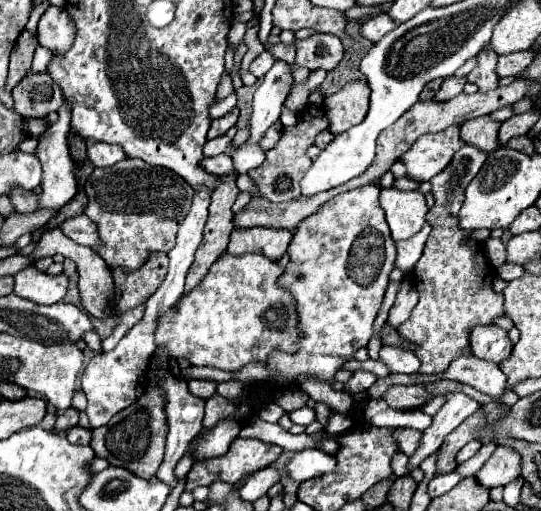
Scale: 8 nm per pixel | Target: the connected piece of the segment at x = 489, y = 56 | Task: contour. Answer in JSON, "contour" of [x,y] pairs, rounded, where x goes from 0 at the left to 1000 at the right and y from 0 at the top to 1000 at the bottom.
{"contour":[[[891,98],[884,110],[880,110],[880,133],[865,145],[865,157],[884,164],[887,180],[898,180],[898,176],[913,176],[921,172],[921,149],[913,141],[917,133],[917,117],[921,110],[909,102],[909,98]]]}

